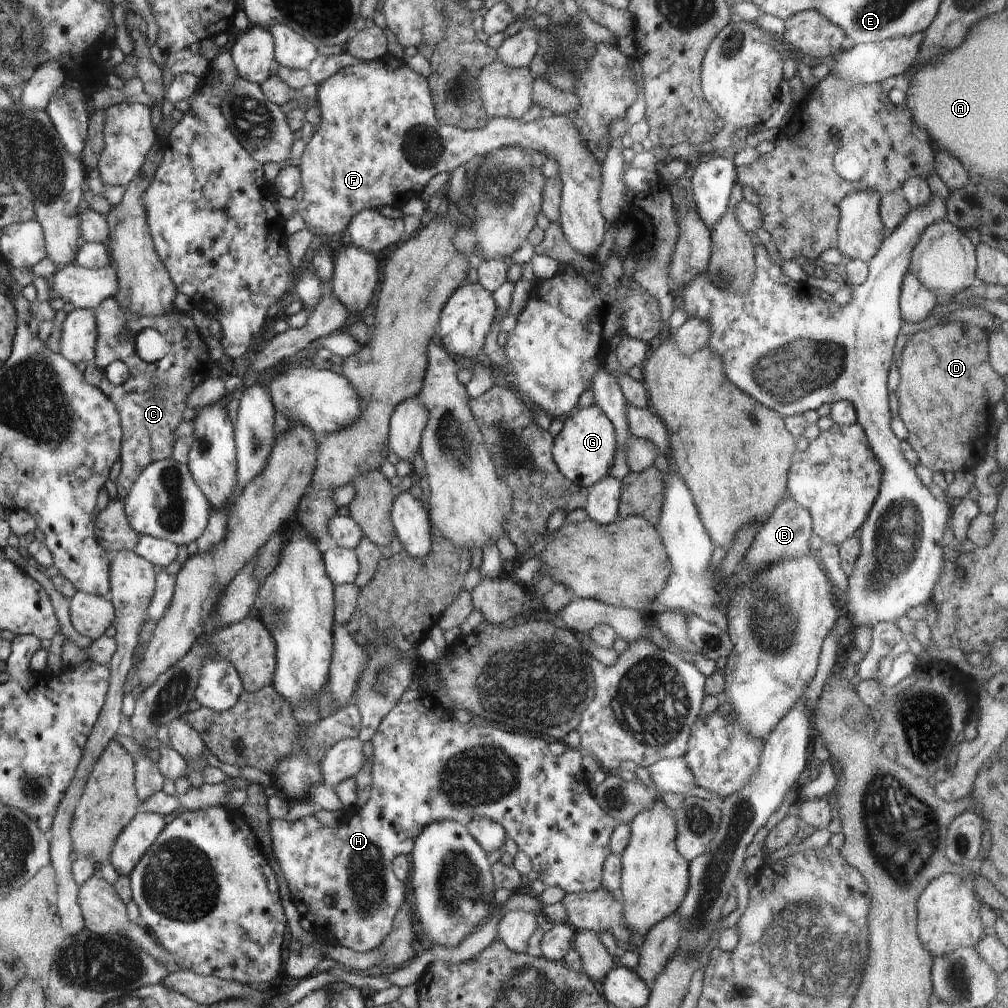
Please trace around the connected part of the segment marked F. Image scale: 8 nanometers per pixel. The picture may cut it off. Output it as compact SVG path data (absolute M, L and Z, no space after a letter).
M388 52L384 54L383 58L378 58L378 60L366 60L366 62L356 62L352 66L346 66L343 70L336 72L333 76L330 76L321 85L317 86L314 90L314 95L318 101L320 107L320 124L315 128L313 136L308 141L306 148L301 156L301 158L296 162L297 167L300 170L301 176L301 186L304 190L303 197L300 202L296 198L284 198L276 197L274 202L274 208L278 212L279 216L282 216L285 220L289 221L292 216L296 215L296 212L300 214L303 218L306 226L311 225L317 234L324 234L326 237L342 237L347 231L348 224L350 220L365 209L377 209L380 206L391 206L402 210L402 208L415 196L419 196L425 190L425 187L431 184L431 179L436 176L439 172L452 172L454 168L462 166L462 164L467 165L469 162L476 161L478 158L484 157L486 154L498 150L502 146L520 146L520 148L530 148L530 150L536 150L536 152L542 152L546 154L548 158L552 158L558 163L558 178L562 182L561 190L561 202L560 202L560 219L559 223L562 228L562 232L566 238L566 242L570 244L570 248L575 250L577 253L583 254L589 259L593 260L596 252L602 246L604 240L604 234L606 230L606 220L600 212L600 204L598 204L598 198L600 198L600 184L602 184L602 178L600 178L600 166L601 162L596 160L596 156L590 152L590 148L584 144L578 128L574 126L574 122L564 115L553 115L542 116L532 122L525 122L522 119L513 120L510 118L497 117L487 120L486 126L484 128L478 128L478 130L461 130L456 126L449 126L446 124L441 124L438 122L435 116L435 110L433 108L432 92L430 91L430 86L426 77L413 72L408 66L402 62L402 58L394 56Z

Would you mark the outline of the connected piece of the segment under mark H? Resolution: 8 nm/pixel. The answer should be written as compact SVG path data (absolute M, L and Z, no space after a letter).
M409 688L405 694L402 694L400 702L386 714L386 718L382 720L380 727L376 730L376 734L370 740L373 750L371 760L373 762L371 769L372 788L370 788L370 798L362 807L356 807L343 812L343 817L334 828L328 828L324 824L319 823L317 818L313 816L304 816L295 822L287 822L285 819L272 819L270 822L270 840L272 842L273 854L279 864L280 870L284 874L288 892L290 892L294 902L303 902L314 920L314 934L322 938L329 945L342 946L350 948L355 952L368 953L372 950L381 947L384 938L390 934L393 921L398 913L398 910L404 904L406 895L406 884L400 882L394 874L393 861L396 856L407 856L412 854L414 842L418 836L422 834L422 830L426 826L430 826L430 822L440 822L440 820L452 820L458 822L462 826L467 827L472 818L488 818L492 822L496 822L504 828L506 837L512 839L518 846L518 850L526 854L532 862L532 868L538 873L540 882L544 882L546 887L558 887L564 890L564 893L580 893L594 892L602 887L603 865L606 858L611 854L609 849L610 838L612 832L616 828L616 821L612 819L593 798L591 780L587 777L582 766L581 751L578 749L567 748L560 756L554 756L550 751L548 742L542 738L530 738L530 736L520 736L510 732L500 730L492 730L482 721L475 723L459 722L455 717L455 713L443 709L439 704L435 704L433 695L428 690L423 688L412 690Z

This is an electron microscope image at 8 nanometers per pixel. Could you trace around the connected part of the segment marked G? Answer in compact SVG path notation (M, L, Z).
M598 406L578 409L574 416L566 419L560 434L553 438L551 452L558 471L565 478L575 485L589 489L598 480L609 476L614 466L618 452L614 424Z

